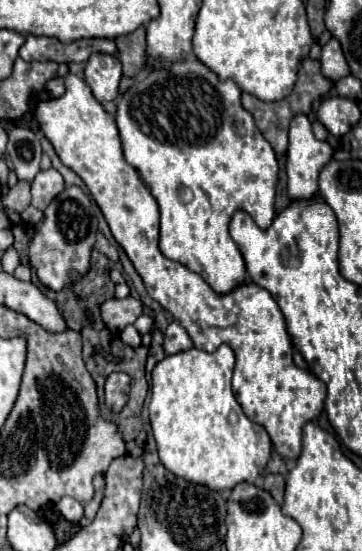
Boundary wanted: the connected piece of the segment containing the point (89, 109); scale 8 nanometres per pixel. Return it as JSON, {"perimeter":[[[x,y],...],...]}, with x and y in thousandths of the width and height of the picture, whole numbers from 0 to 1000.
{"perimeter":[[[210,136],[180,140],[180,160],[171,176],[144,176],[99,191],[94,212],[116,241],[149,263],[166,292],[238,332],[287,387],[315,434],[392,503],[409,535],[497,583],[519,608],[530,608],[536,630],[586,641],[624,623],[646,633],[652,666],[641,706],[652,728],[691,764],[740,782],[757,815],[779,829],[818,833],[834,808],[834,775],[884,753],[901,724],[901,699],[873,688],[873,681],[812,662],[812,619],[790,597],[768,550],[707,514],[669,514],[635,532],[597,532],[547,495],[448,463],[436,448],[436,368],[376,307],[343,289],[315,212],[287,201],[254,165],[243,165],[238,147]]]}

